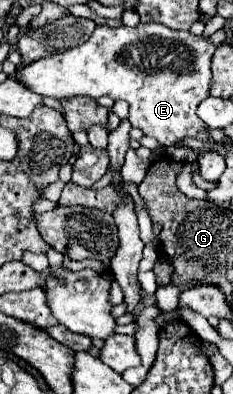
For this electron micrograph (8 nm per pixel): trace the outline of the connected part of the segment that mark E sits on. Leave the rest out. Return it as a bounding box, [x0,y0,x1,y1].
[16,24,216,146]

